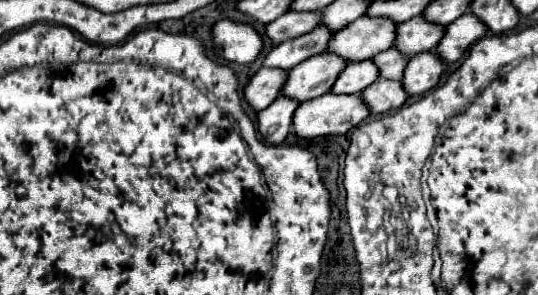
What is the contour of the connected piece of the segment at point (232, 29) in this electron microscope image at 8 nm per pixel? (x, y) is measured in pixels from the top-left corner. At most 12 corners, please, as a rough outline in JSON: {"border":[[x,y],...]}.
{"border":[[229,19],[211,27],[215,53],[231,63],[253,63],[259,33]]}

